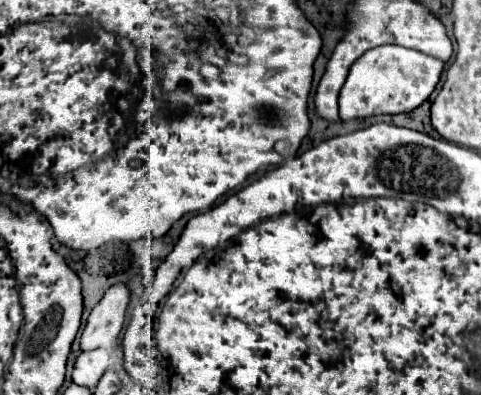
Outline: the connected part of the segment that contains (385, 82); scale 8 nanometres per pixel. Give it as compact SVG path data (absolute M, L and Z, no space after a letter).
M396 44L366 50L350 68L340 90L340 118L354 120L376 114L400 114L420 106L436 88L444 62Z

